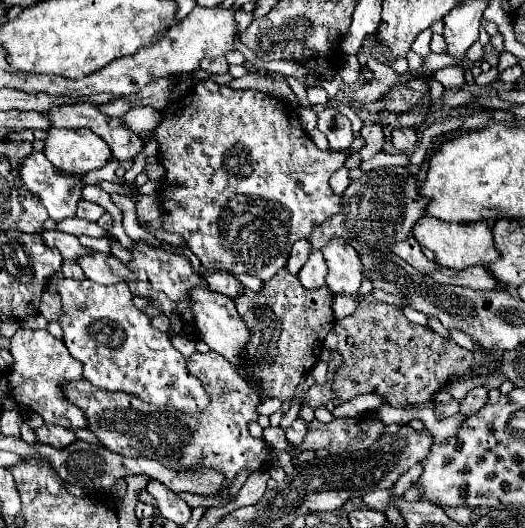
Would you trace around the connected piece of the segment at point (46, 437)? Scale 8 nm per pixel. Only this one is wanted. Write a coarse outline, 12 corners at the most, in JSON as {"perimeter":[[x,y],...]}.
{"perimeter":[[43,424],[37,430],[41,444],[57,450],[77,440],[75,432],[63,426]]}

